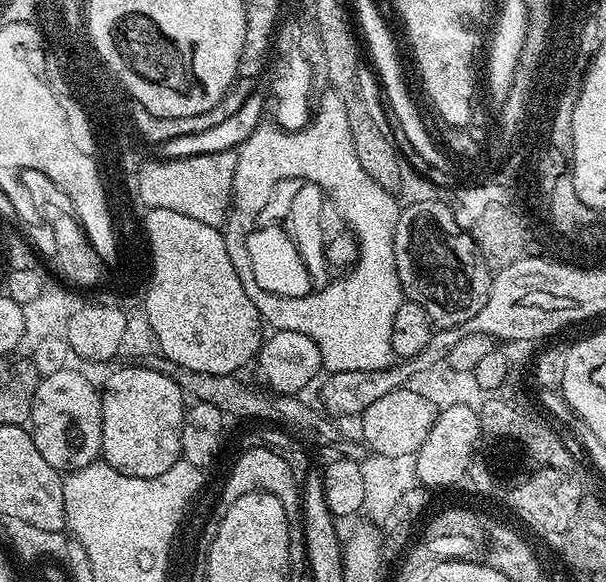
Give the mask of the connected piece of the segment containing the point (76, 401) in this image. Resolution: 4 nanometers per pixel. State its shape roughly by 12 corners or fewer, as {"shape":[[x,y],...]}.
{"shape":[[72,366],[36,387],[30,431],[61,473],[101,455],[100,392]]}

